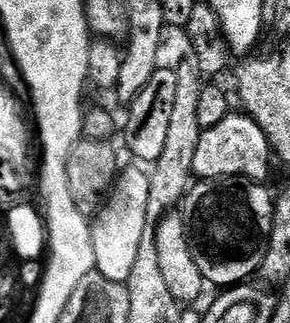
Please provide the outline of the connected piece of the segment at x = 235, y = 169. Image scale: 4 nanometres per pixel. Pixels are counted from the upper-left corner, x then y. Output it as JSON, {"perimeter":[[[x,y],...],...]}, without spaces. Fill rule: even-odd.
{"perimeter":[[[230,112],[219,124],[202,129],[201,143],[195,148],[193,174],[199,176],[206,170],[217,174],[222,170],[225,176],[240,176],[245,180],[265,180],[269,174],[269,161],[274,161],[273,147],[265,130],[248,113]]]}

